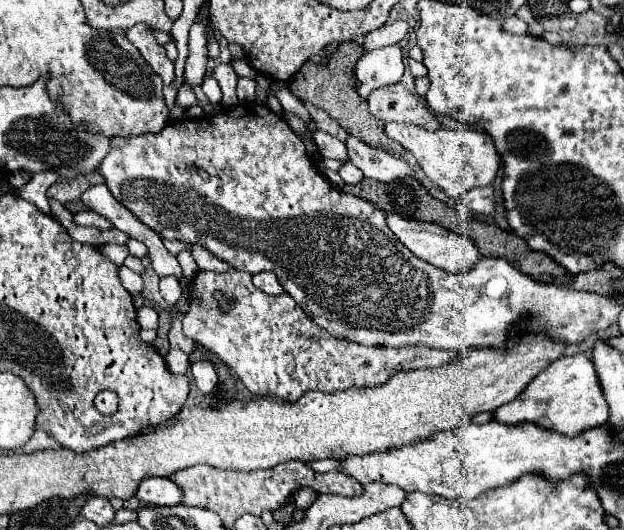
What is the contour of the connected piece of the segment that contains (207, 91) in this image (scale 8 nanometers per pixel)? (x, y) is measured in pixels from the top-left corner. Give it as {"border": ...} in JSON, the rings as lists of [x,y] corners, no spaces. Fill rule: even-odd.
{"border":[[[208,77],[204,83],[202,83],[202,91],[204,91],[204,95],[208,97],[208,101],[210,103],[220,103],[220,99],[222,99],[222,91],[220,91],[220,87],[218,87],[218,81],[214,79],[214,77]]]}

